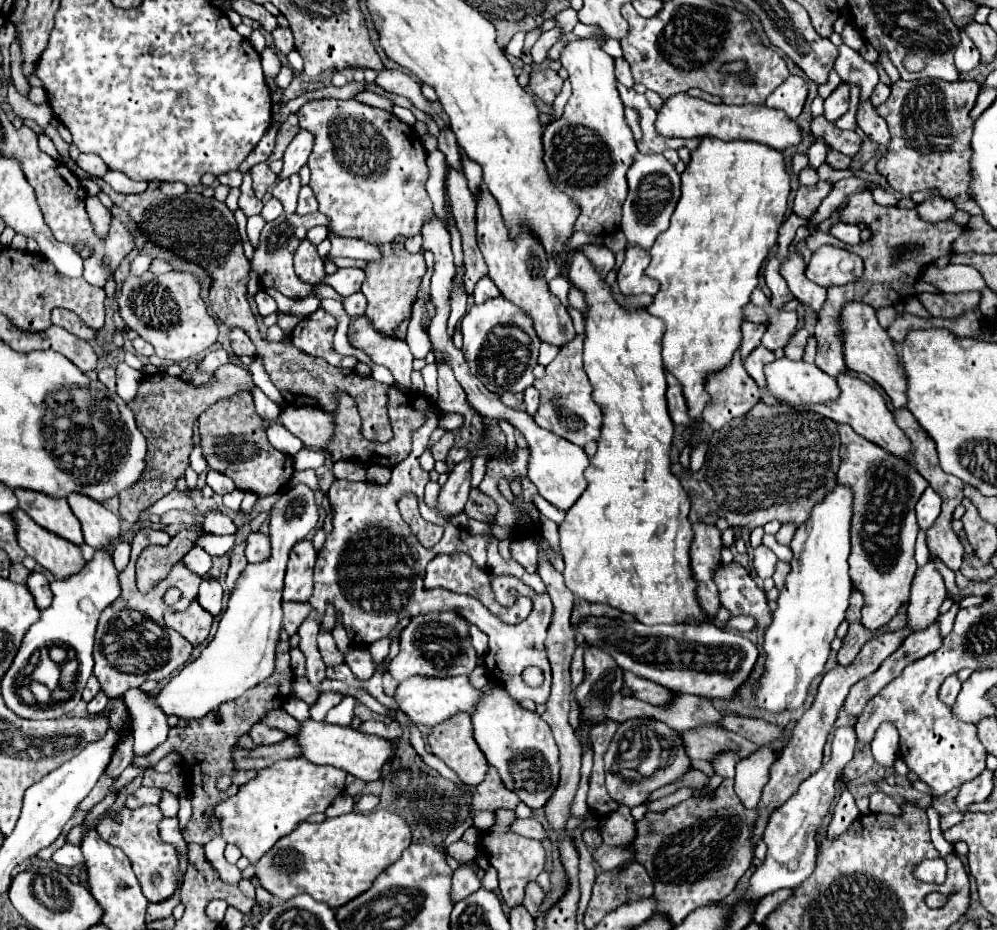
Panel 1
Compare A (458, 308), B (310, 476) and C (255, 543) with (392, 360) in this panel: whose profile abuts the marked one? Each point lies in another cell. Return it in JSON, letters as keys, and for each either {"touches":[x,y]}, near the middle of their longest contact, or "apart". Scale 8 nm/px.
{"A":"apart","B":"apart","C":"apart"}

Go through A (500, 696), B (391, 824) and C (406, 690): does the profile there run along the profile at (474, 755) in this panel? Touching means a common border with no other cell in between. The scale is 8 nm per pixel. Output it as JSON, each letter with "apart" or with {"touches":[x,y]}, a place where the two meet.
{"A":{"touches":[476,743]},"B":"apart","C":{"touches":[451,716]}}

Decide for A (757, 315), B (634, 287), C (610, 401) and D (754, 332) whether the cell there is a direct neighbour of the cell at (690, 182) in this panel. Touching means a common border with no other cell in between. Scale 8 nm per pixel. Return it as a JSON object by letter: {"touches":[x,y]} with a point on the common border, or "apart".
{"A":{"touches":[743,310]},"B":{"touches":[649,276]},"C":{"touches":[662,337]},"D":{"touches":[741,335]}}

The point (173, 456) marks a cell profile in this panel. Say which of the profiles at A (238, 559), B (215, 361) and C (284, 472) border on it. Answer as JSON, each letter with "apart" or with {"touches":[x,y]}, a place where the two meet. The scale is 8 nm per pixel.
{"A":"apart","B":{"touches":[219,367]},"C":{"touches":[223,399]}}

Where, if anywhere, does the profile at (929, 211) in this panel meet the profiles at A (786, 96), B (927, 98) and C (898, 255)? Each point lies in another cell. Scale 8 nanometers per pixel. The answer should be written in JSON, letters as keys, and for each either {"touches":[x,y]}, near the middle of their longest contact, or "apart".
{"A":"apart","B":{"touches":[949,199]},"C":{"touches":[929,220]}}

